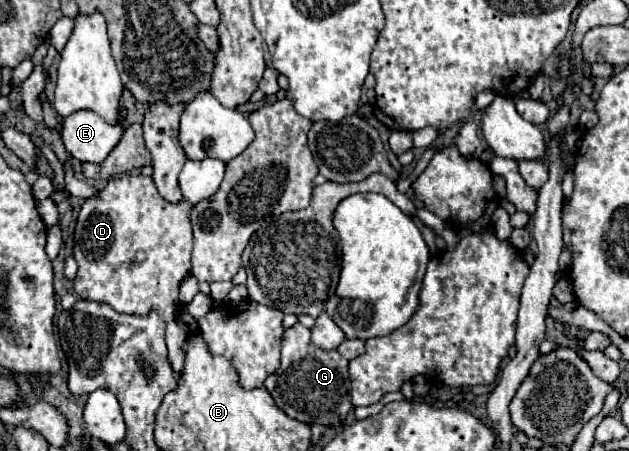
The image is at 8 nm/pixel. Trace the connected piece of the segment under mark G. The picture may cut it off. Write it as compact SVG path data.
M301 323L285 329L281 339L281 367L277 375L269 375L265 379L265 389L275 399L277 407L285 411L291 419L303 423L321 423L321 425L337 425L345 419L345 415L353 409L349 397L349 373L347 359L343 359L337 351L317 349L313 343L309 345L309 329Z

